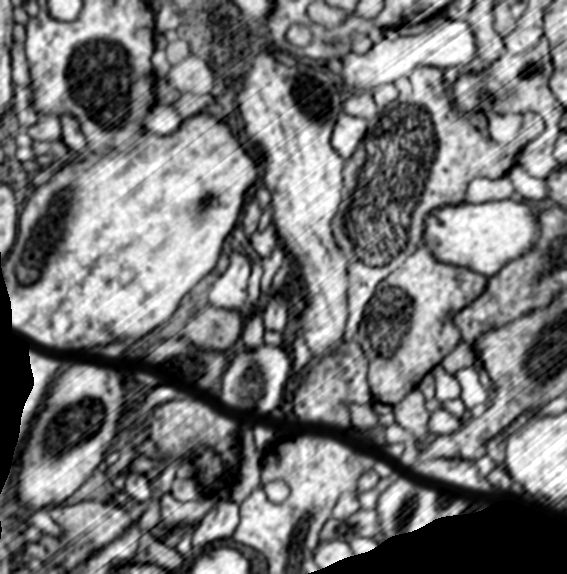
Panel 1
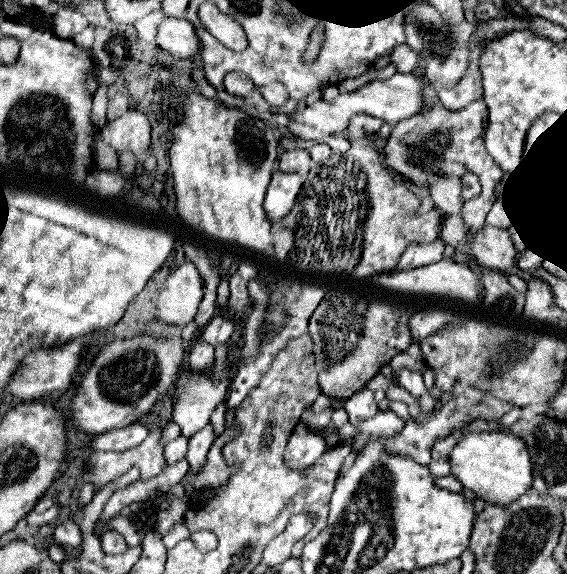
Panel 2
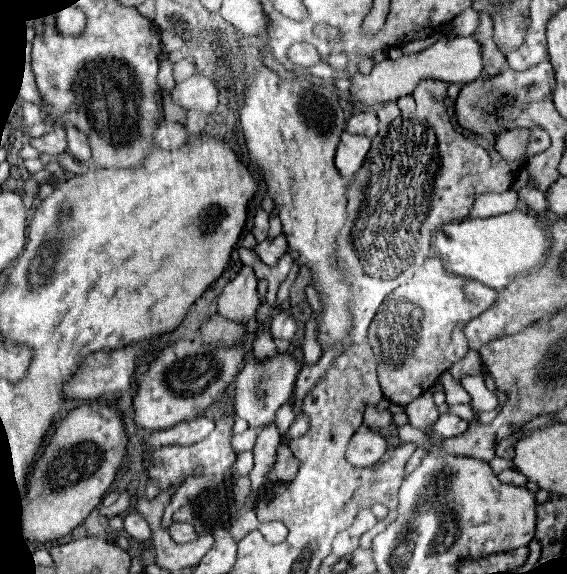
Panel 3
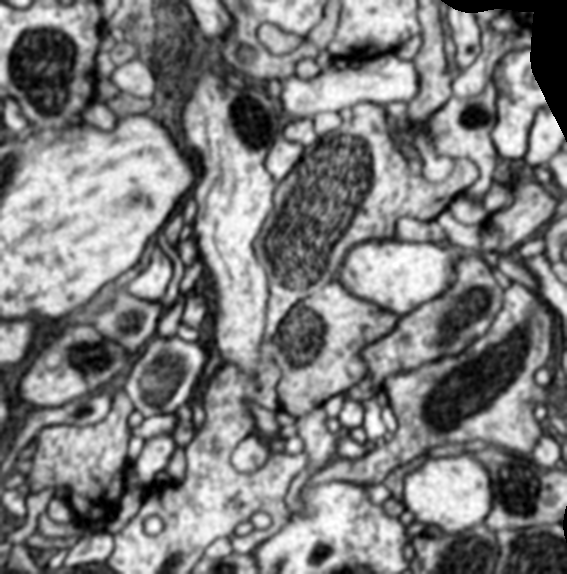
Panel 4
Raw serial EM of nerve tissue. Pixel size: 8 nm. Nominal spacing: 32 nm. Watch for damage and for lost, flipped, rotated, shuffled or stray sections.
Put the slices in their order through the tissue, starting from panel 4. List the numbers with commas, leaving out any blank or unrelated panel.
4, 1, 3, 2

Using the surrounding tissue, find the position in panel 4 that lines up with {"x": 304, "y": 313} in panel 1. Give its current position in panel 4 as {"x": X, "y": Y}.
{"x": 220, "y": 319}

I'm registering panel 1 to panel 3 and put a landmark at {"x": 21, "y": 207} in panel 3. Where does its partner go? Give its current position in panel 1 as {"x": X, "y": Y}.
{"x": 13, "y": 199}

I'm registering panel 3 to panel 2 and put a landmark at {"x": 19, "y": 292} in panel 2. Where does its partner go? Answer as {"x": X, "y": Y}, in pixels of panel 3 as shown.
{"x": 77, "y": 302}

